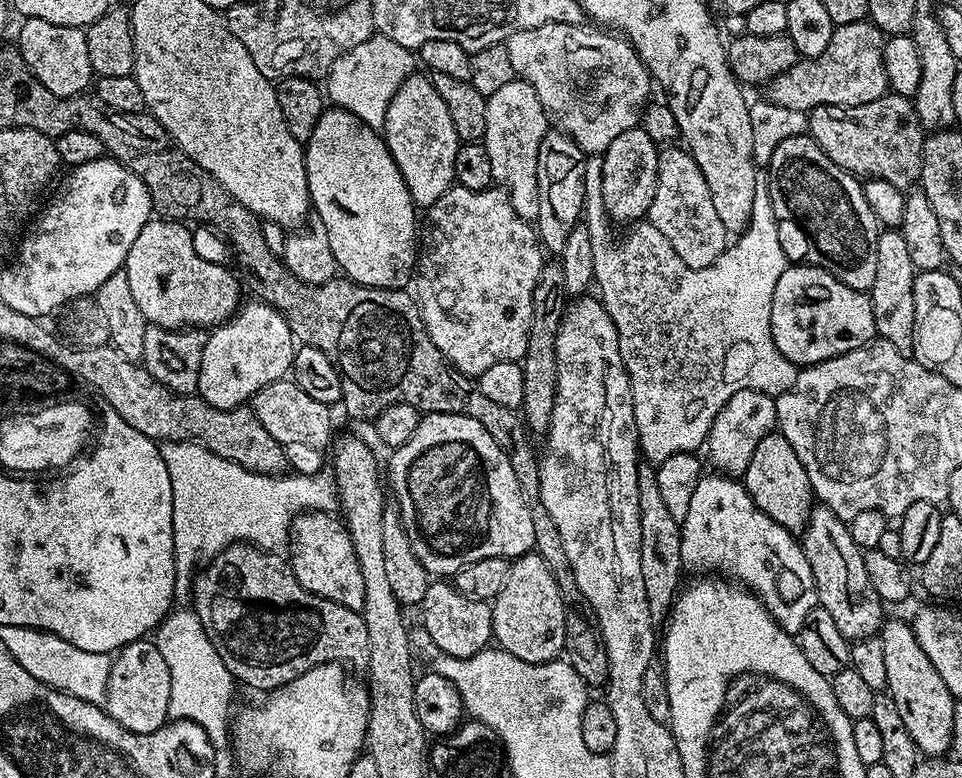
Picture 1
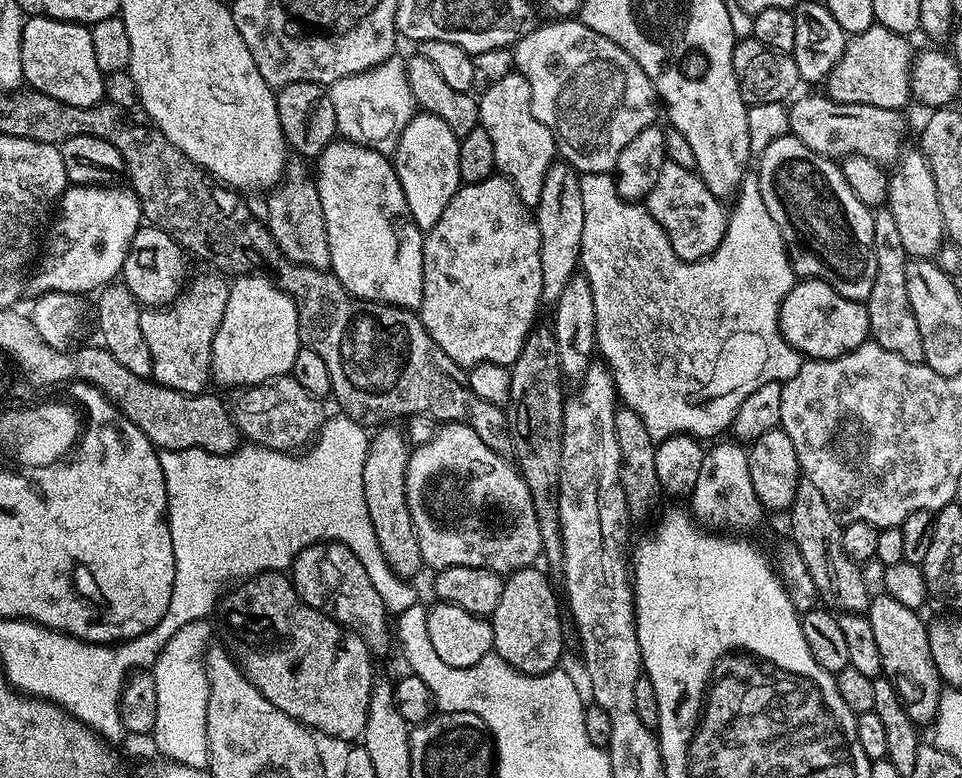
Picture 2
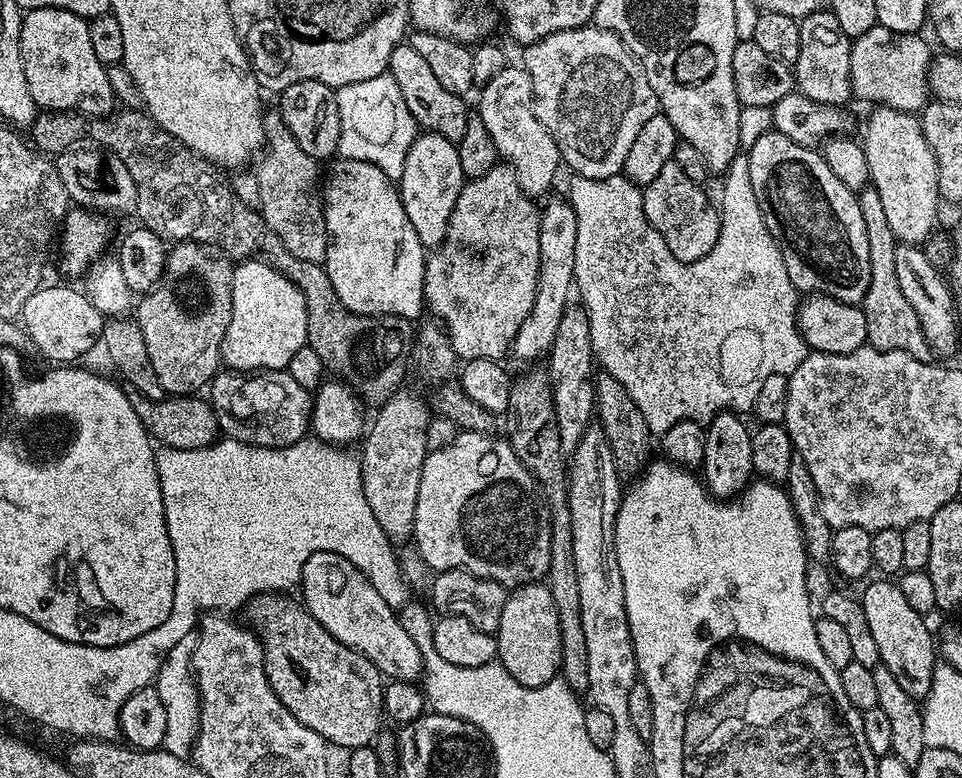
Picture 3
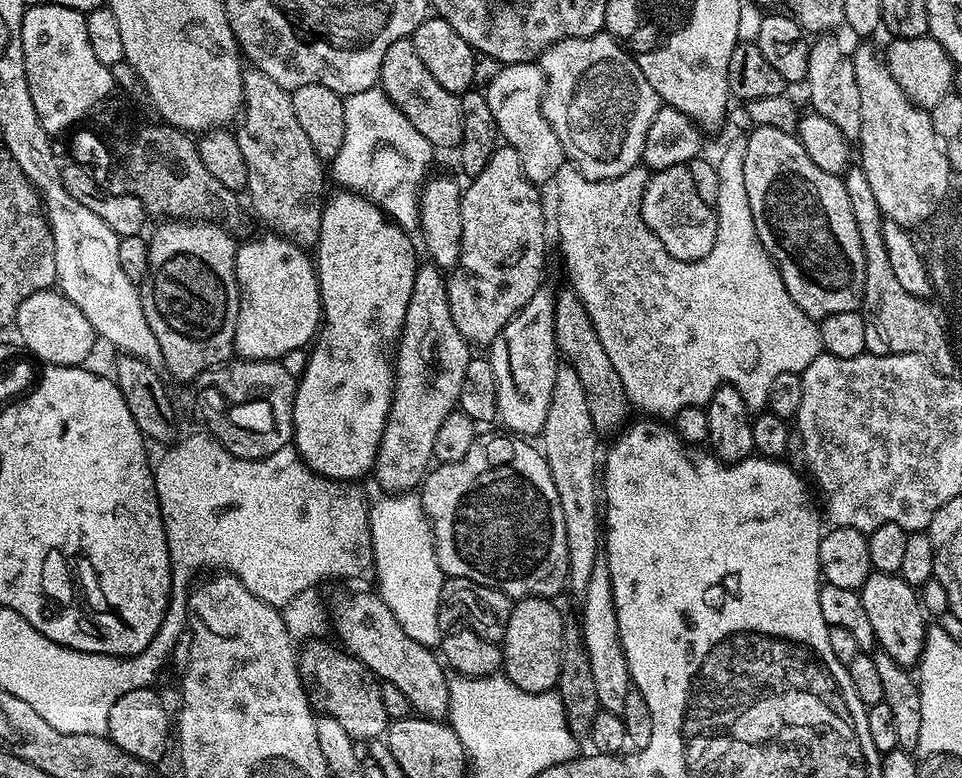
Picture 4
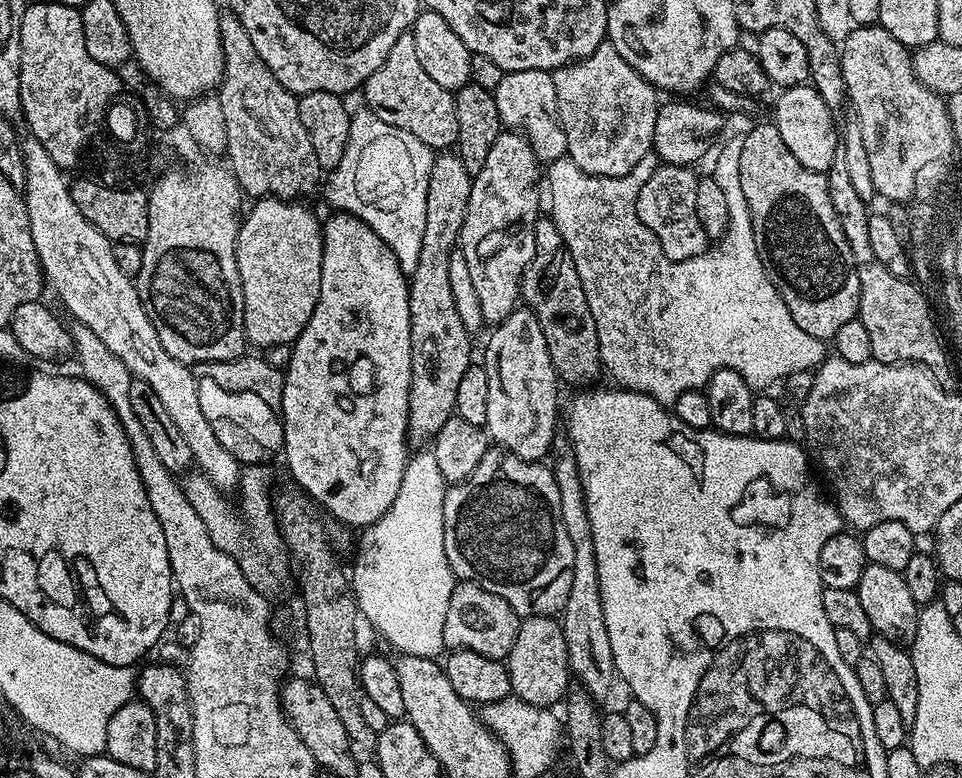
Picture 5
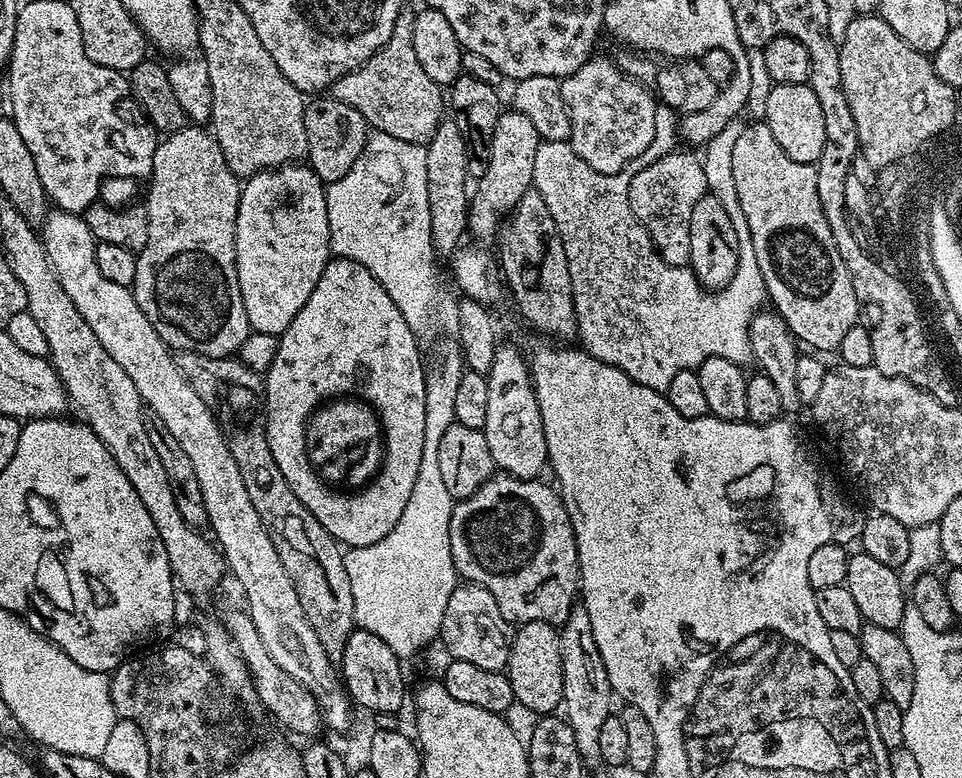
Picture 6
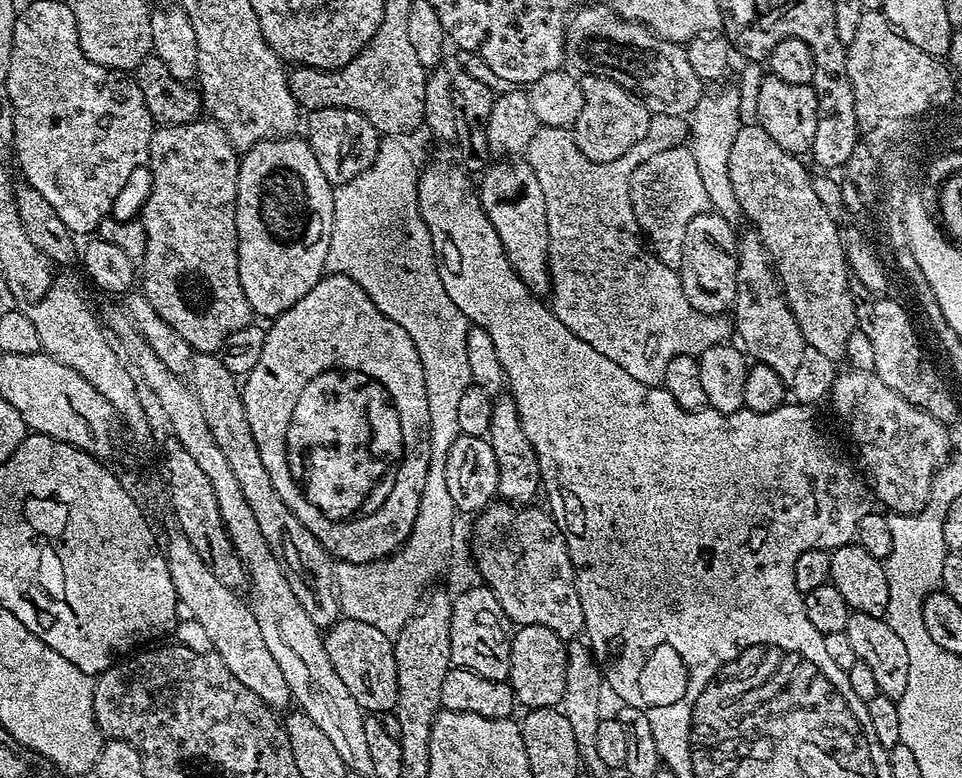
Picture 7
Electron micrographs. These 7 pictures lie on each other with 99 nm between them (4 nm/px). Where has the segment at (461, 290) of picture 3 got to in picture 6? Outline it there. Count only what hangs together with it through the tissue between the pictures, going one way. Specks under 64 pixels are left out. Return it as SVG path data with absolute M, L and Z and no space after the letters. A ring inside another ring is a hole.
M515 110L501 111L498 122L494 126L488 165L478 178L477 184L480 185L477 188L475 185L470 196L467 231L471 235L476 235L477 241L484 242L487 236L495 237L499 233L500 225L514 210L514 206L518 206L522 196L533 187L534 154L538 154L538 146L541 142L538 130L534 130L526 114Z

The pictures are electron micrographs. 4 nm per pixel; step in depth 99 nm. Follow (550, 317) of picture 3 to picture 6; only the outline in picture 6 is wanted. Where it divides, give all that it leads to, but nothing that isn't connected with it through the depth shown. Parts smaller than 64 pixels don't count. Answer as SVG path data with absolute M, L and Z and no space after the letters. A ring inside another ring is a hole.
M501 343L494 354L494 364L487 374L488 393L486 394L486 422L483 431L486 443L493 455L495 467L501 473L519 480L535 480L540 471L549 467L548 451L546 450L546 434L542 434L542 414L538 410L538 398L532 389L532 375L528 373L525 357L516 353L512 344Z

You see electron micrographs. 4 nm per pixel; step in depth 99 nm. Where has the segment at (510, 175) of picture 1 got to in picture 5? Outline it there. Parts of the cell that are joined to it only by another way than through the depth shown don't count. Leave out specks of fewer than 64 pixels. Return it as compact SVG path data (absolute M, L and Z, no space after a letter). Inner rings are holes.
M542 70L506 72L502 78L502 82L498 82L498 86L494 90L494 95L501 121L509 129L519 130L523 135L528 137L537 161L551 162L567 157L568 143L566 142L566 130L564 129L564 125L560 123L560 118L556 111L556 81L552 72L543 72Z

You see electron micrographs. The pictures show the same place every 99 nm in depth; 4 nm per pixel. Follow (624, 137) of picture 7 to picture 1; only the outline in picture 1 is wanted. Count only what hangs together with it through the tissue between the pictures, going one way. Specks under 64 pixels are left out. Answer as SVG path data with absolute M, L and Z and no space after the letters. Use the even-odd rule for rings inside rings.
M547 24L546 26L538 26L534 30L518 30L512 33L506 41L508 53L510 54L510 62L514 62L514 70L517 77L525 80L530 86L534 86L534 94L538 94L538 102L542 102L544 111L548 113L549 121L559 131L565 132L585 154L602 154L608 149L610 142L614 142L614 138L618 138L618 134L626 134L626 130L637 127L641 123L642 113L650 100L648 91L654 88L648 69L640 61L639 54L632 49L632 45L628 43L627 39L621 38L616 34L609 34L604 30L596 31L600 32L591 32L588 26L578 24Z

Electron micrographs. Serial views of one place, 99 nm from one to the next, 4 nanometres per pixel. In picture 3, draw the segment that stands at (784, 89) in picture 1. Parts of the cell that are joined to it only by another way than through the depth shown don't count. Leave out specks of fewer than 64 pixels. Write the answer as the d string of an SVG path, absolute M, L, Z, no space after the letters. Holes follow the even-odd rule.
M878 23L866 30L866 34L855 37L850 58L852 96L869 100L872 106L919 113L930 100L928 68L934 55L922 37L914 32L895 32Z

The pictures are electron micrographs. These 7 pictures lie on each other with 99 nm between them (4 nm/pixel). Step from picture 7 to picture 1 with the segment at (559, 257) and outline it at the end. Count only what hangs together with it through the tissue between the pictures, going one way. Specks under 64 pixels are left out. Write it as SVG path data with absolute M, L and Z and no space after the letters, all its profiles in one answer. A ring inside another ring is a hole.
M596 154L589 155L584 162L584 215L582 222L589 228L590 238L593 242L593 274L595 276L595 287L600 287L598 296L599 299L604 301L606 310L618 330L618 346L620 347L622 362L630 382L630 394L632 395L632 405L634 406L634 422L636 423L636 432L640 436L640 451L647 463L655 466L666 462L666 458L670 458L670 454L696 452L699 449L699 444L701 447L707 441L710 426L714 422L714 418L718 418L722 406L726 406L728 399L734 394L738 394L738 390L753 388L775 398L781 396L786 390L790 390L790 386L794 386L798 371L797 365L792 364L781 354L772 337L774 286L778 286L778 278L782 278L786 267L786 259L784 260L784 244L780 241L781 225L776 219L774 206L770 202L767 171L757 171L754 178L754 210L747 230L739 233L734 242L729 243L728 247L725 248L721 256L705 268L686 266L686 262L682 262L682 258L678 258L678 254L674 254L674 246L670 246L670 242L666 242L665 236L650 223L637 222L625 231L628 232L625 236L620 236L617 240L612 237L613 225L608 219L608 211L604 209L604 199L602 198L602 159Z

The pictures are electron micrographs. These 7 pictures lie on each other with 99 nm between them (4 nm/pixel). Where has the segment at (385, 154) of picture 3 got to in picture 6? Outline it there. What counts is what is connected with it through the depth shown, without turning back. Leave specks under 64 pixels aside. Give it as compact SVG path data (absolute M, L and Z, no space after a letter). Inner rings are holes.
M376 130L369 135L362 154L358 154L358 162L354 162L354 166L350 166L350 170L342 178L338 178L338 182L329 184L326 188L326 218L330 226L328 247L331 255L342 260L353 260L362 266L366 266L366 270L370 270L370 274L374 274L374 278L378 278L378 282L384 287L386 294L390 294L390 298L394 298L394 306L398 306L402 318L406 318L406 326L410 326L410 330L416 334L417 341L420 342L432 340L436 336L432 327L436 324L436 295L440 292L440 280L436 277L438 253L431 240L430 205L427 201L426 156L425 145L402 142L402 138L393 138L390 134Z

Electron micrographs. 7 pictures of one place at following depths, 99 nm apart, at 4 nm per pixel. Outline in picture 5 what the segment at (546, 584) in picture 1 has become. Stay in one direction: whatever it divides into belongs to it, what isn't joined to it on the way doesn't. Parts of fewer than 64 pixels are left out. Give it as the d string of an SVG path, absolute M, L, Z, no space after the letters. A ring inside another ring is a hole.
M529 616L521 619L514 646L506 658L515 699L525 700L539 708L551 709L565 699L570 685L568 647L559 619L550 616Z

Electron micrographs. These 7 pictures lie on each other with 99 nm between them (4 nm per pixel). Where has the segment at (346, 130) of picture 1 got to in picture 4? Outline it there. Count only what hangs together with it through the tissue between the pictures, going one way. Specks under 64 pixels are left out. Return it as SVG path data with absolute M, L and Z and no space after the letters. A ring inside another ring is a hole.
M347 190L337 191L337 196L327 201L322 214L320 240L314 245L314 263L316 275L320 278L320 299L322 316L328 330L322 338L327 344L336 340L336 352L344 348L344 344L352 344L352 340L360 340L360 344L377 344L387 349L388 343L401 335L406 310L410 302L411 290L418 260L412 249L412 240L407 231L400 225L392 223L377 204L371 204L364 196Z

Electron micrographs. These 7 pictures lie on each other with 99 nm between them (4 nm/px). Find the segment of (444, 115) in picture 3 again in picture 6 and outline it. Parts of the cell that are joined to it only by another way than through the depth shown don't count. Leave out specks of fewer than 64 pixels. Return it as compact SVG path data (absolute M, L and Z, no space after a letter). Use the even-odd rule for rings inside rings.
M405 10L394 22L394 34L362 66L338 78L330 92L335 99L354 106L368 123L369 129L402 138L402 142L427 145L446 112L446 96L441 85L435 84L418 63L414 51L414 18L416 12Z

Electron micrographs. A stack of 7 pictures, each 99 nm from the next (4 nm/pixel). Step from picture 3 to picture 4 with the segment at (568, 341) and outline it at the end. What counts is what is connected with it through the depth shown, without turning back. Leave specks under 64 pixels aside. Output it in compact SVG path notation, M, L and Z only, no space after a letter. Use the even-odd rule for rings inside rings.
M564 362L557 367L556 370L556 378L554 382L554 394L552 395L552 402L550 404L550 414L546 420L546 426L544 427L542 433L542 441L544 440L544 444L542 443L542 451L544 453L544 457L548 459L548 465L550 466L550 474L554 478L554 484L558 486L558 494L560 495L560 501L562 502L562 516L566 518L566 532L568 534L568 547L570 549L571 555L573 557L576 556L580 560L588 559L588 562L595 561L597 559L596 556L596 548L598 552L598 545L602 540L602 500L598 495L598 460L596 464L596 440L598 441L598 433L596 427L594 426L594 422L590 422L590 406L586 402L586 390L582 390L582 382L578 379L578 374L574 372L572 369L572 365Z

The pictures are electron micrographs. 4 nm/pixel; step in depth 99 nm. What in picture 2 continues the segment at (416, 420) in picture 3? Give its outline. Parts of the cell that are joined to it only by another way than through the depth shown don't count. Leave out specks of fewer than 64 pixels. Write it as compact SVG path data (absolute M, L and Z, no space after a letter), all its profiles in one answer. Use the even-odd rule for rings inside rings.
M384 426L371 433L366 454L366 466L362 466L362 486L366 494L366 510L370 510L370 522L374 522L374 535L378 537L378 546L382 546L382 554L386 562L390 562L390 570L409 582L415 581L420 571L425 571L426 565L422 558L422 546L418 546L418 534L414 530L414 518L410 514L410 506L406 498L406 470L410 445L405 433L396 426Z

